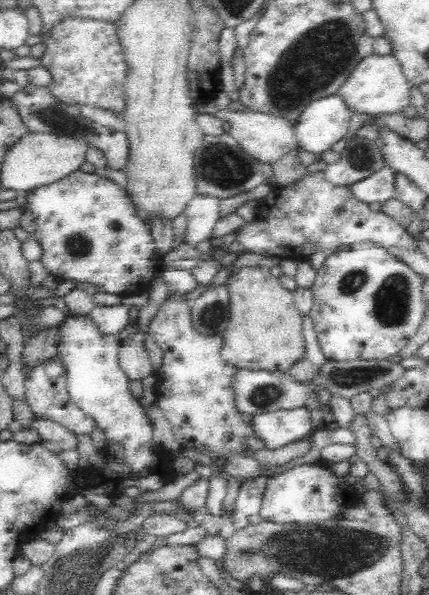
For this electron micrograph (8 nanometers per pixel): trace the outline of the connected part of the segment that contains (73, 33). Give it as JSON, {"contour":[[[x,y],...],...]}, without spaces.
{"contour":[[[65,17],[51,28],[48,36],[43,36],[45,53],[41,56],[41,65],[51,72],[52,80],[48,90],[60,102],[77,105],[92,105],[105,108],[117,114],[123,114],[123,82],[127,76],[127,64],[123,60],[123,48],[115,24],[99,19],[81,19],[81,17]]]}

